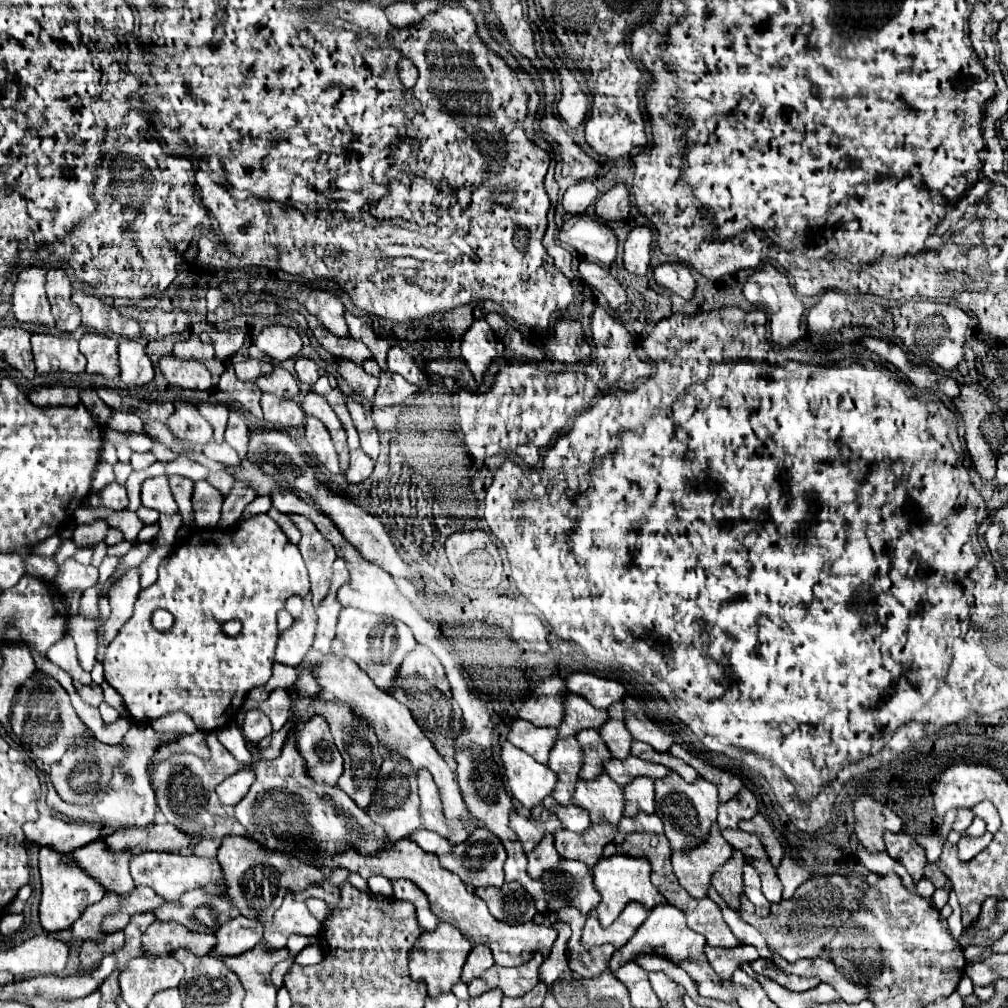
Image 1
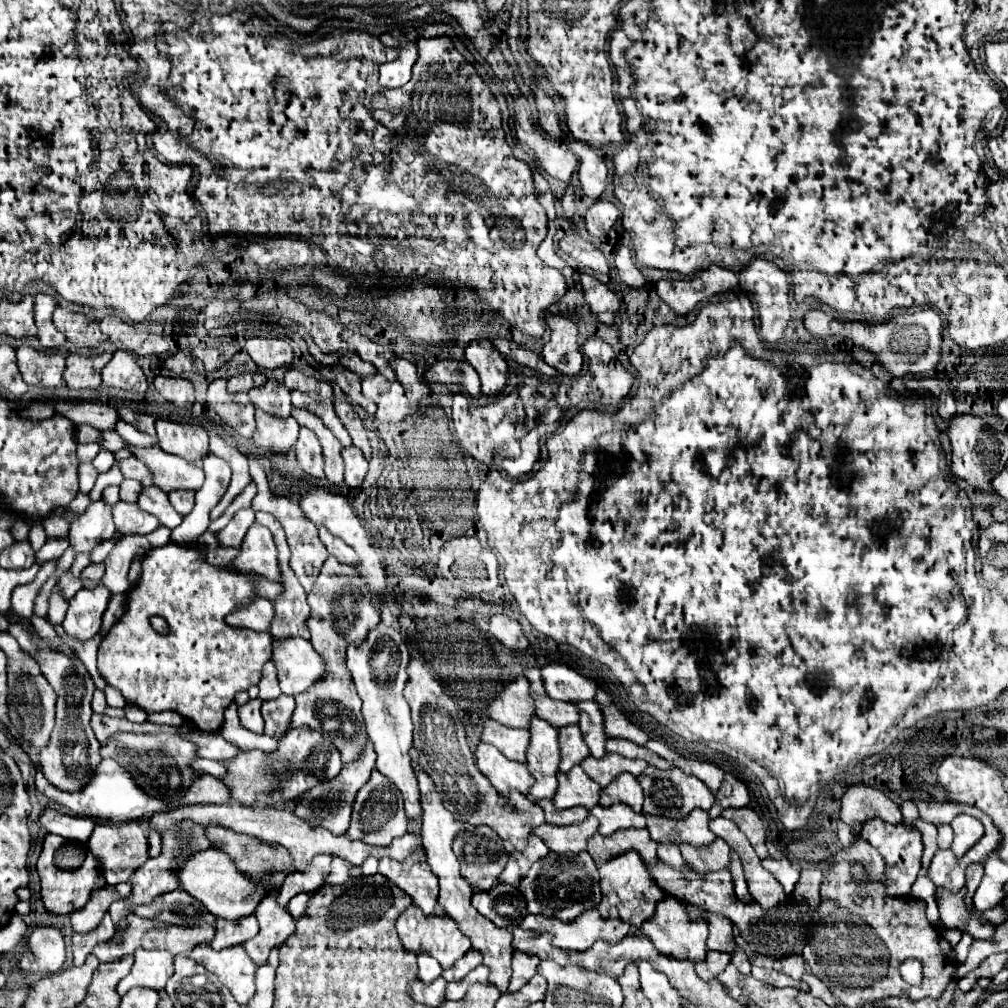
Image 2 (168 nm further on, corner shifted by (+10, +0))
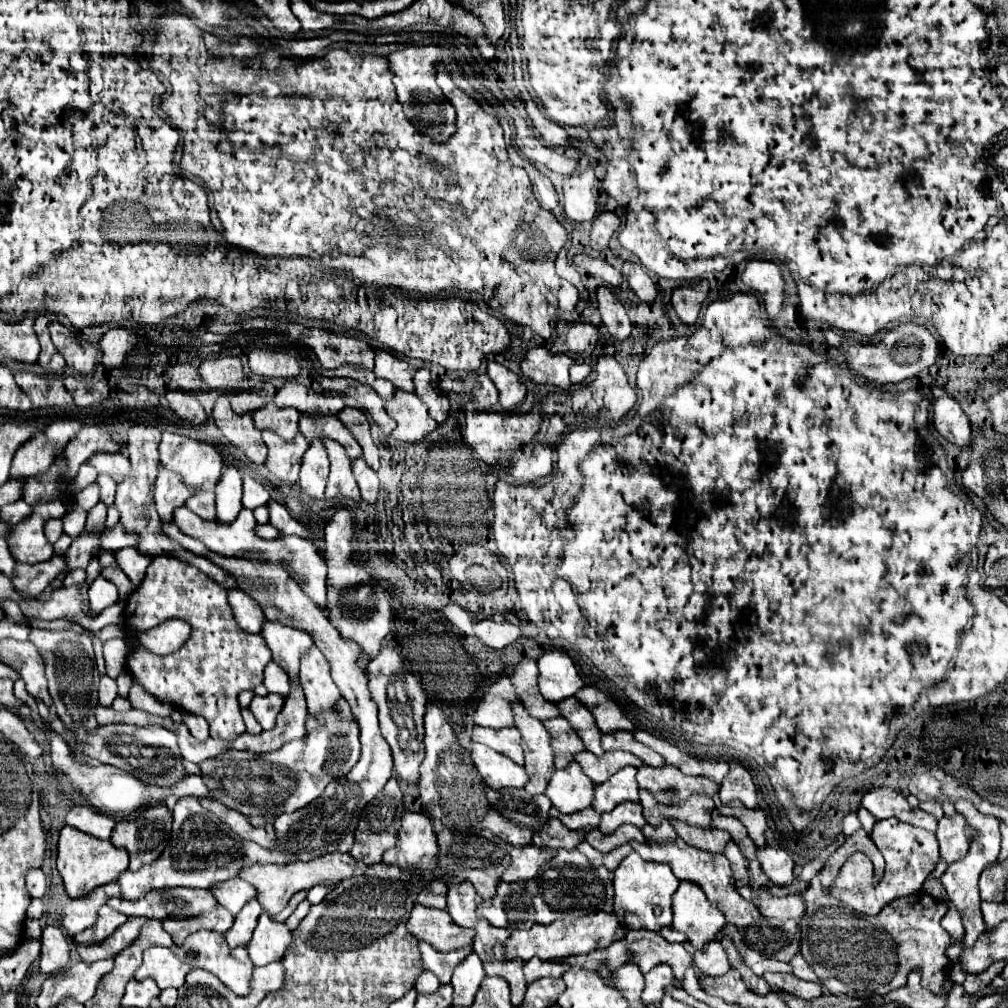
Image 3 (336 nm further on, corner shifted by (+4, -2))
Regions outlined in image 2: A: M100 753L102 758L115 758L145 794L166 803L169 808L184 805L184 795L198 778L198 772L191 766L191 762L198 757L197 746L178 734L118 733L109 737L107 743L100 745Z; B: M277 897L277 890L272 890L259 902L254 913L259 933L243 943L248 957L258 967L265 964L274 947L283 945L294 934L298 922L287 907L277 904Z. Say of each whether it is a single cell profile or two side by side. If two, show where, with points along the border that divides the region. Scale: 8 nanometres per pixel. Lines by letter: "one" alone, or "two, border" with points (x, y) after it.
A: one
B: one

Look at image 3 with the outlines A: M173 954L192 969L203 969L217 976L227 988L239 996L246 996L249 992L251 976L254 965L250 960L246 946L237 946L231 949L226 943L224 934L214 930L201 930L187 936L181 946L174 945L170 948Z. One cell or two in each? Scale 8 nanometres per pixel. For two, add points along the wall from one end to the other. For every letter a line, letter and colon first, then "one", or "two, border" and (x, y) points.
A: one

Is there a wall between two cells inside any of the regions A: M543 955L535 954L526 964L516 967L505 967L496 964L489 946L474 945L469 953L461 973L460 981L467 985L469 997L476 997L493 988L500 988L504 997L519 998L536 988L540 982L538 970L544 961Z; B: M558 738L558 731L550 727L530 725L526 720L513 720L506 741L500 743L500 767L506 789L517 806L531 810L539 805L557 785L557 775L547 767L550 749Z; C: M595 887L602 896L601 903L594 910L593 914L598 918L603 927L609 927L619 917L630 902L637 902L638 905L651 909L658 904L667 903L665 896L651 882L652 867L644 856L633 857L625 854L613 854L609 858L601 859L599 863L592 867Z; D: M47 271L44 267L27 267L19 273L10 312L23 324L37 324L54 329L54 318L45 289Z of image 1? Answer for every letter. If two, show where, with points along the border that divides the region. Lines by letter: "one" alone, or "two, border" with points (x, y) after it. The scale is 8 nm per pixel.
A: two, border (495, 964), (480, 974), (466, 984)
B: two, border (506, 741), (510, 741), (531, 757), (546, 765)
C: one
D: one

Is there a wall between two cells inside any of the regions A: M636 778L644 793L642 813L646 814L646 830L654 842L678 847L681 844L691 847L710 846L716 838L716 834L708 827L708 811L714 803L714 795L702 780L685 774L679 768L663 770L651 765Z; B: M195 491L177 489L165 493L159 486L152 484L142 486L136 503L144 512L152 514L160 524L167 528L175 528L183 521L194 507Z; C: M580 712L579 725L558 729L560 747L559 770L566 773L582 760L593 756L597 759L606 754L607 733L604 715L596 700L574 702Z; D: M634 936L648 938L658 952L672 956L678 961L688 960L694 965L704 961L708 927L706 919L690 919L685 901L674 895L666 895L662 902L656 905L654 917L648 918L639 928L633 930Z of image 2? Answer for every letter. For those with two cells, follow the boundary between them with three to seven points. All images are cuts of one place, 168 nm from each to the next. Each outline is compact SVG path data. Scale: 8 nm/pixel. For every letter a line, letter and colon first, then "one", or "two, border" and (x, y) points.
A: two, border (707, 811), (695, 809), (682, 819), (646, 815)
B: two, border (168, 493), (168, 501), (182, 517)
C: two, border (579, 725), (578, 727), (590, 755)
D: one

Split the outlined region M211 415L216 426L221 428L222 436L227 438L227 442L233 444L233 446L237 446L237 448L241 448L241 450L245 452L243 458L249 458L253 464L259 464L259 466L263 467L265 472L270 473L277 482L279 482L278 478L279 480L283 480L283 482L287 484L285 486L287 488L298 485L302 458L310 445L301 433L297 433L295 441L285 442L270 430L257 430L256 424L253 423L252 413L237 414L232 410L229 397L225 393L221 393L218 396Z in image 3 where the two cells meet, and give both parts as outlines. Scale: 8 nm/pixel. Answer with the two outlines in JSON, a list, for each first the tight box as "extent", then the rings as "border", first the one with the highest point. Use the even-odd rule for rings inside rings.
[{"extent":[211,393,268,467],"border":[[[221,393],[211,415],[227,442],[245,452],[243,458],[249,458],[253,464],[259,464],[260,467],[266,464],[268,449],[262,439],[262,431],[257,430],[256,424],[253,423],[252,413],[237,414],[232,410],[228,395]]]},{"extent":[262,430,309,487],"border":[[[270,430],[262,431],[262,439],[268,449],[266,464],[263,465],[265,472],[270,473],[278,481],[283,480],[285,487],[298,485],[302,458],[309,449],[308,441],[301,433],[297,433],[295,441],[285,442]]]}]

